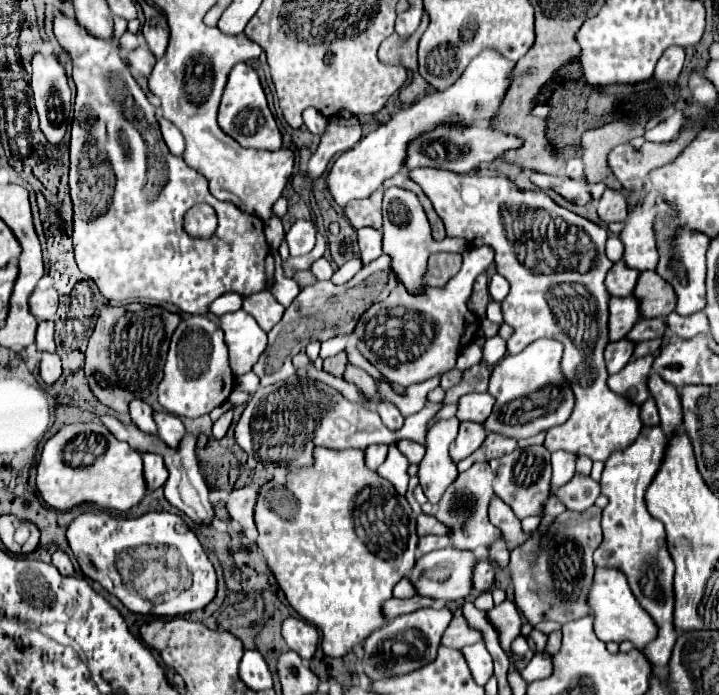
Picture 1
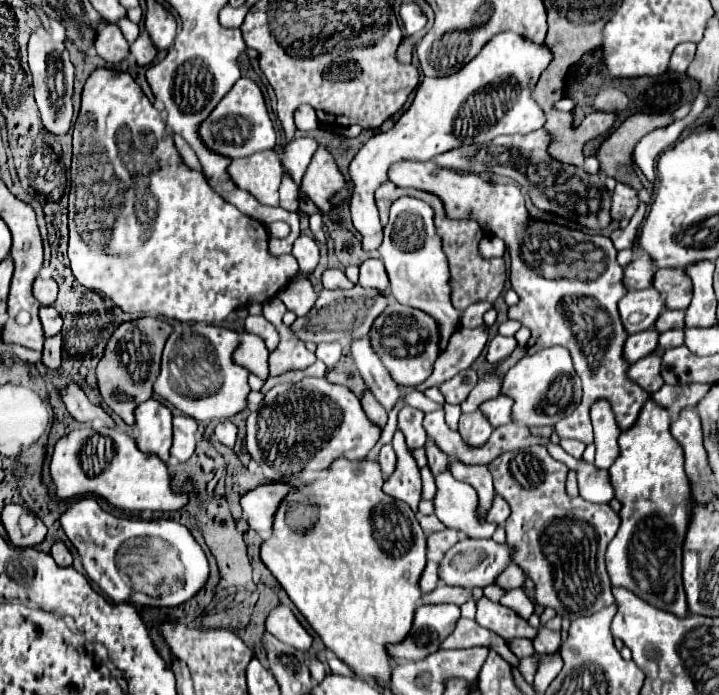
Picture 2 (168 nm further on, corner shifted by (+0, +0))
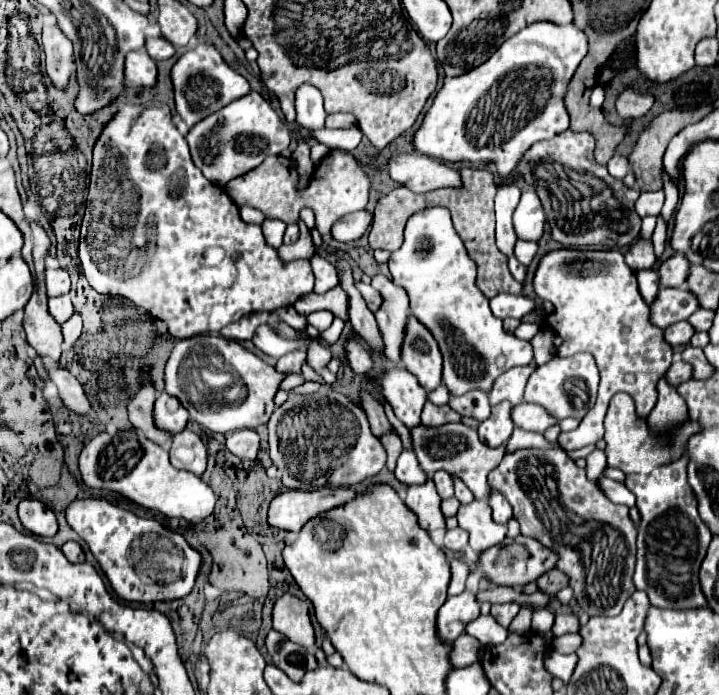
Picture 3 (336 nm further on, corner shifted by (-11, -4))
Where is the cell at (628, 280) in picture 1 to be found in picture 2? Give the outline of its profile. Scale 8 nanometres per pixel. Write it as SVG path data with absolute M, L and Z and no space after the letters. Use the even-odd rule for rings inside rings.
M642 254L640 258L632 260L628 266L624 266L624 286L626 290L644 290L652 284L656 268L648 254Z

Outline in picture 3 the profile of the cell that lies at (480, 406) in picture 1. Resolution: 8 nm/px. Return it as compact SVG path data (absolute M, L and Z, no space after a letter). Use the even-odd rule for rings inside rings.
M517 404L513 408L511 414L515 426L523 428L523 430L533 430L533 432L545 432L547 428L559 424L557 418L551 418L551 414L547 414L547 410L543 410L543 406L535 406L535 404Z

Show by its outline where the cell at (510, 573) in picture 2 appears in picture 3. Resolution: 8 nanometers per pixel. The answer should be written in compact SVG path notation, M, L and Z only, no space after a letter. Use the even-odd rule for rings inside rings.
M549 570L547 574L543 574L541 578L537 578L537 584L539 584L539 590L555 596L561 588L565 588L569 582L567 582L567 576L561 572L561 570Z

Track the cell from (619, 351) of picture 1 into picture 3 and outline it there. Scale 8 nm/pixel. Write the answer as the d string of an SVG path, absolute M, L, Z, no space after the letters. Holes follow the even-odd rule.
M677 322L665 330L665 340L671 346L683 346L683 344L689 344L693 334L695 334L695 328L689 322Z

